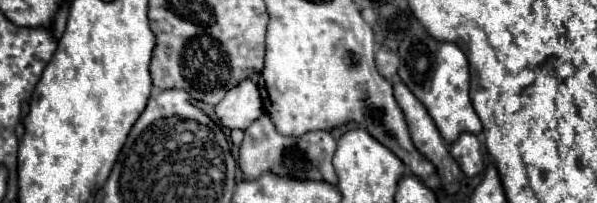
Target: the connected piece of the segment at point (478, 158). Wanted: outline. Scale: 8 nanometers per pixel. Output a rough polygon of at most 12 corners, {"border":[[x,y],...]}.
{"border":[[462,133],[450,153],[474,177],[484,169],[480,141]]}

